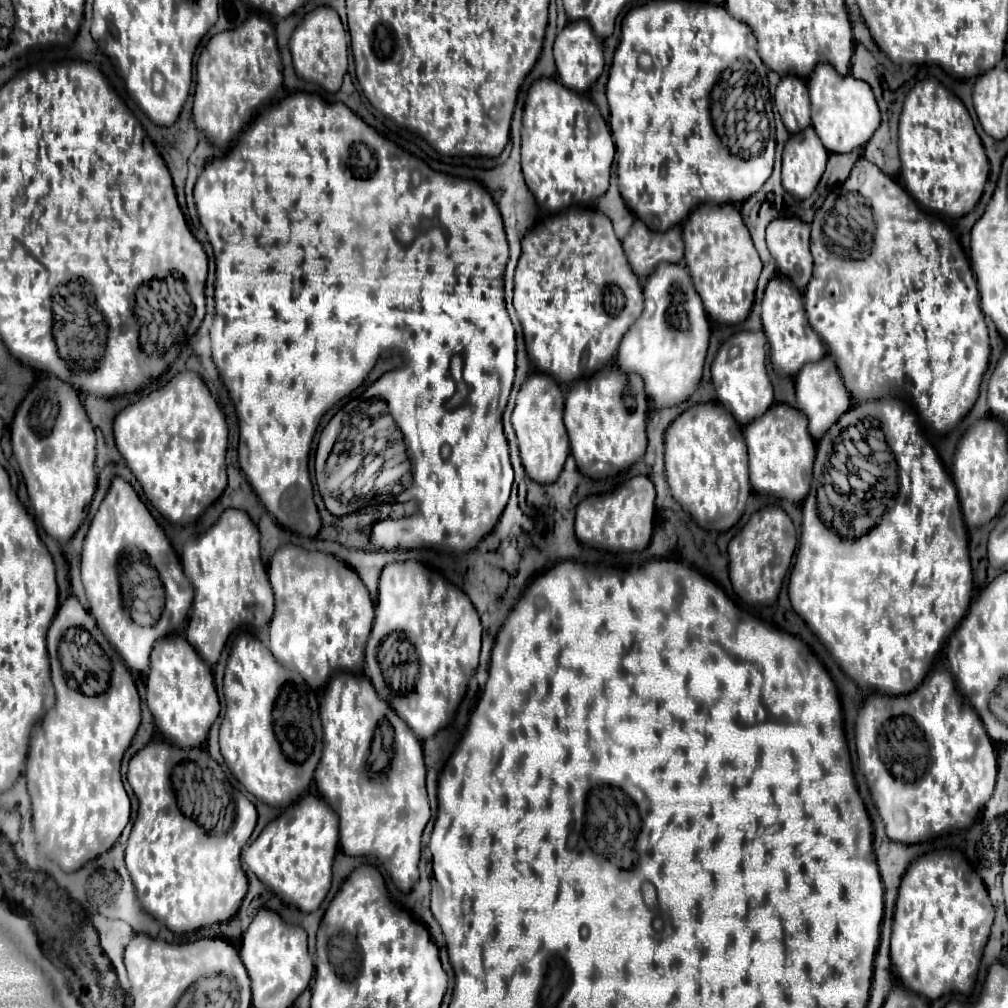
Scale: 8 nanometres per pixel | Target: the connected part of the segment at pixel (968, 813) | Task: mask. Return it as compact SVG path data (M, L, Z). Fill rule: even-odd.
M948 670L932 672L928 684L924 678L912 694L868 696L856 720L856 746L860 770L886 822L888 838L894 842L916 844L944 828L970 828L996 784L996 750L992 740L980 716L972 710L968 700L960 696ZM894 706L904 706L904 714L894 716ZM876 738L884 762L878 756ZM884 764L900 780L896 780ZM902 776L922 776L922 780L902 782Z

